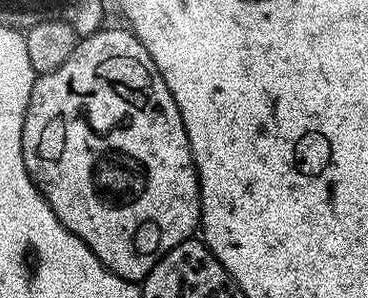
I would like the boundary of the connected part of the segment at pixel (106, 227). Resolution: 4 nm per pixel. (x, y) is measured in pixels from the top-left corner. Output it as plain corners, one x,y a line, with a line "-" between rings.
104,26
99,31
94,32
91,36
82,37
76,43
73,54
69,54
69,58
57,70
42,73
36,79
33,86
33,94
31,101
27,107
25,114
25,126
23,127
23,153
25,154
25,166
29,170
29,174
33,178
33,182
39,187
40,194
49,202
49,206
53,210
53,214
57,214
59,221
65,225
73,234
77,234
77,238
81,238
85,242
85,246
89,246
89,250
93,250
93,254
97,254
97,258
103,265
113,274
117,274
126,280
142,282
147,279
147,275
151,272
151,268
159,257
163,256
169,250
173,250
173,246
177,246
181,242
192,239
196,235
197,229
201,224
199,215
199,175
195,173
195,166
191,159
191,147
189,146
189,138
185,134
185,126
181,122
181,114
177,110
177,102
173,102
173,94
169,94
169,86
165,86
165,78
161,78
161,74
157,70
157,66
153,62
153,58
149,58
149,54
145,50
145,46
135,37
134,31
123,28
110,28

